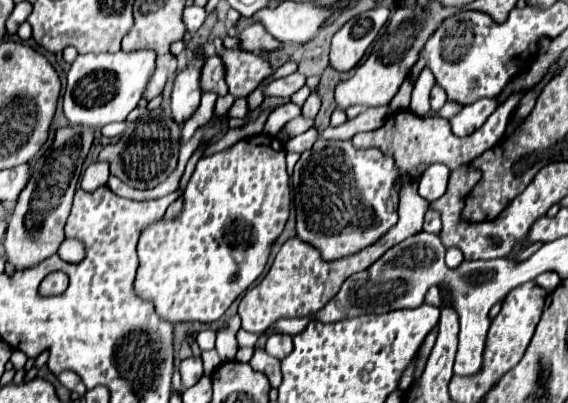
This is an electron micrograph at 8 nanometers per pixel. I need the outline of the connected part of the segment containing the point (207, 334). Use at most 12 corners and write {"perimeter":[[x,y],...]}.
{"perimeter":[[203,330],[197,334],[201,350],[215,348],[217,332]]}

